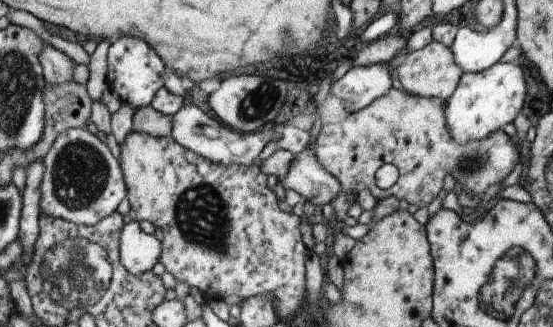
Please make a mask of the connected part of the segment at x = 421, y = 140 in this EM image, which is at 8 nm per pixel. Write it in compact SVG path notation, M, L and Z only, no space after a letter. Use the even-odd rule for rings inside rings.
M391 89L365 109L351 113L341 123L323 125L315 137L315 157L317 163L339 181L343 193L359 195L367 189L377 201L393 195L419 209L443 195L449 187L457 187L457 191L465 189L467 193L473 191L475 195L485 193L489 185L505 181L519 163L519 151L503 129L485 141L459 147L445 127L445 101L425 99L397 89ZM383 163L391 163L399 169L399 179L387 191L377 189L373 183L373 173Z

